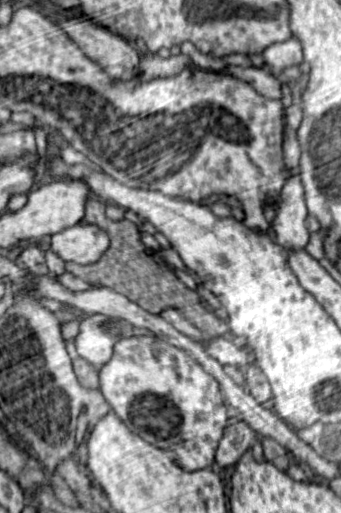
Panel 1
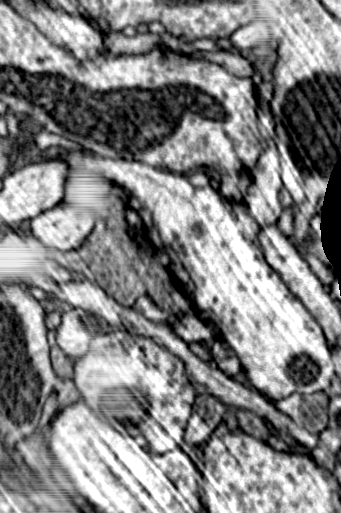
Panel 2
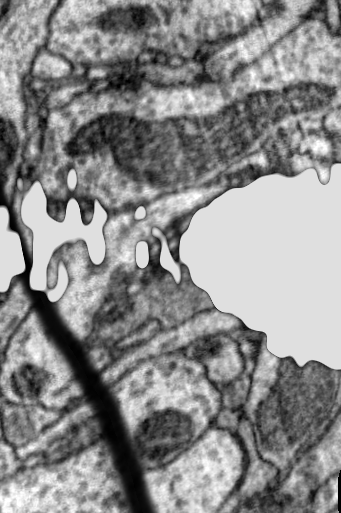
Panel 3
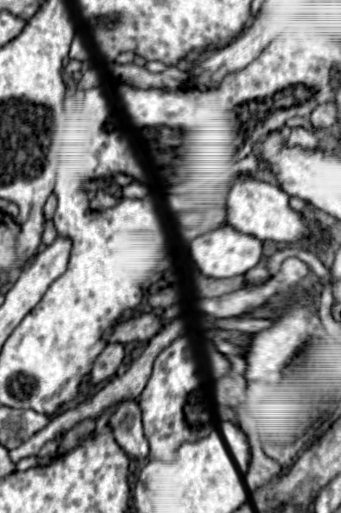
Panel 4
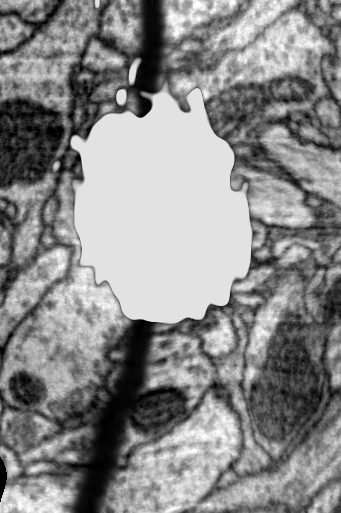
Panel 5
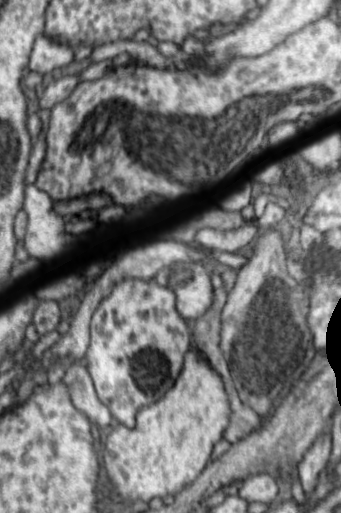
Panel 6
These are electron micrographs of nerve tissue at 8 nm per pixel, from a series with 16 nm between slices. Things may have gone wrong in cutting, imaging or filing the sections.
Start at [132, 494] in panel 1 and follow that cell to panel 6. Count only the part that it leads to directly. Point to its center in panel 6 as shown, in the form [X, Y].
[171, 444]

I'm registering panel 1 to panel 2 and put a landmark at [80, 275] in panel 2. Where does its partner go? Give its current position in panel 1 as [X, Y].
[99, 285]

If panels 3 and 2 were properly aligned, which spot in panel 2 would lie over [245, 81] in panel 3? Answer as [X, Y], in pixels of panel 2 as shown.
[62, 60]

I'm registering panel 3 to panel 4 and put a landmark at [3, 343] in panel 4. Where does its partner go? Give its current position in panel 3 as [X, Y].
[9, 338]

